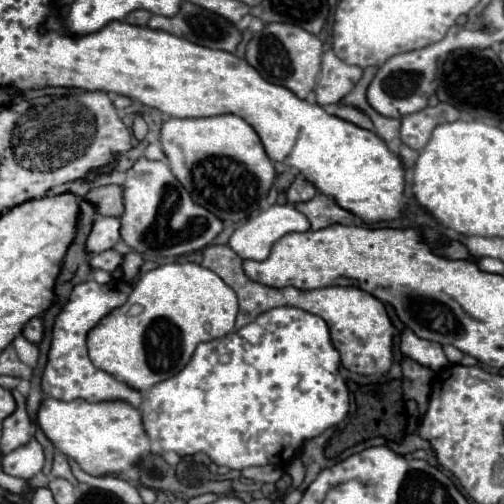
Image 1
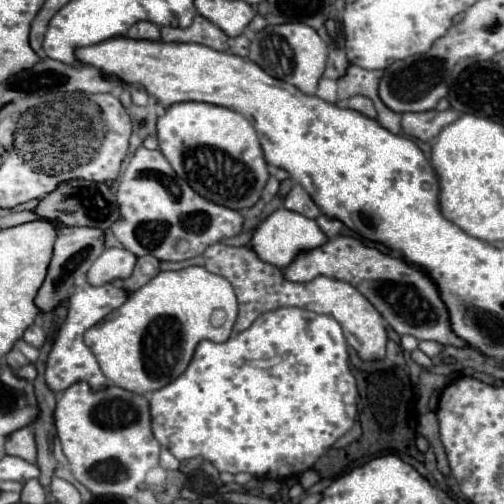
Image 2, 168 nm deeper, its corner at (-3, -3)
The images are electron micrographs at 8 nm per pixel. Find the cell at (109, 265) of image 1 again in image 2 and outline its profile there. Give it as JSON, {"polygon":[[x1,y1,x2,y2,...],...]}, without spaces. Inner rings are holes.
{"polygon":[[106,248,100,258,88,270,88,282,92,286,104,286,112,280,126,280,136,264,136,256,126,248]]}

